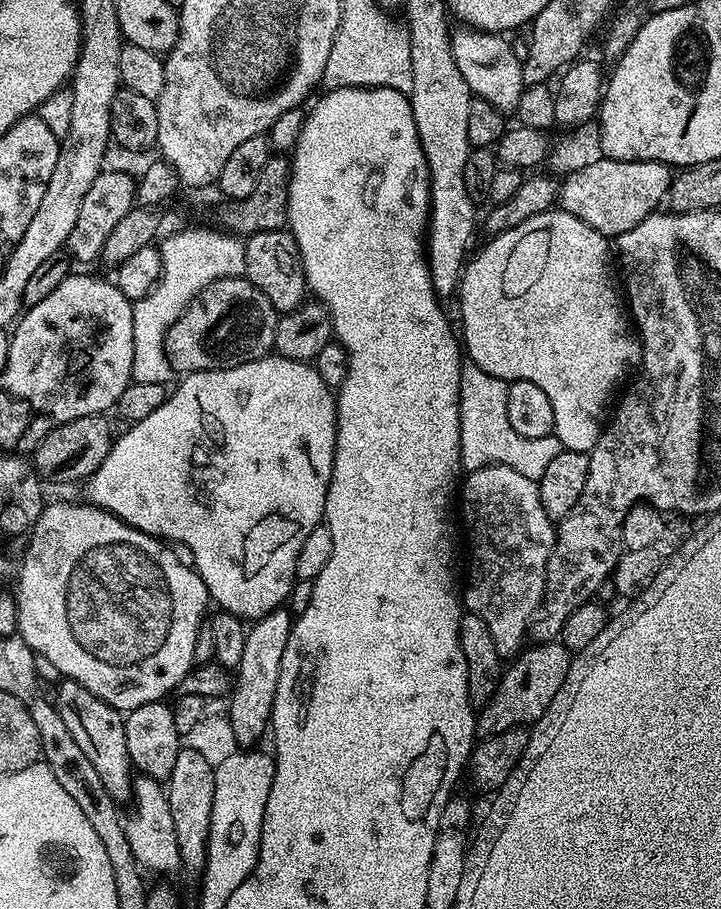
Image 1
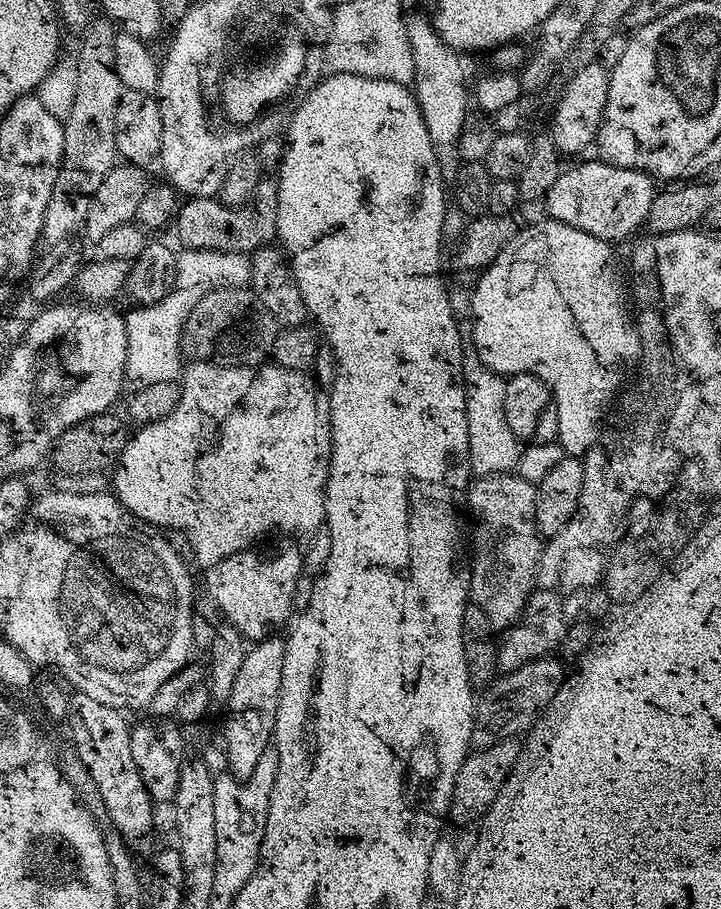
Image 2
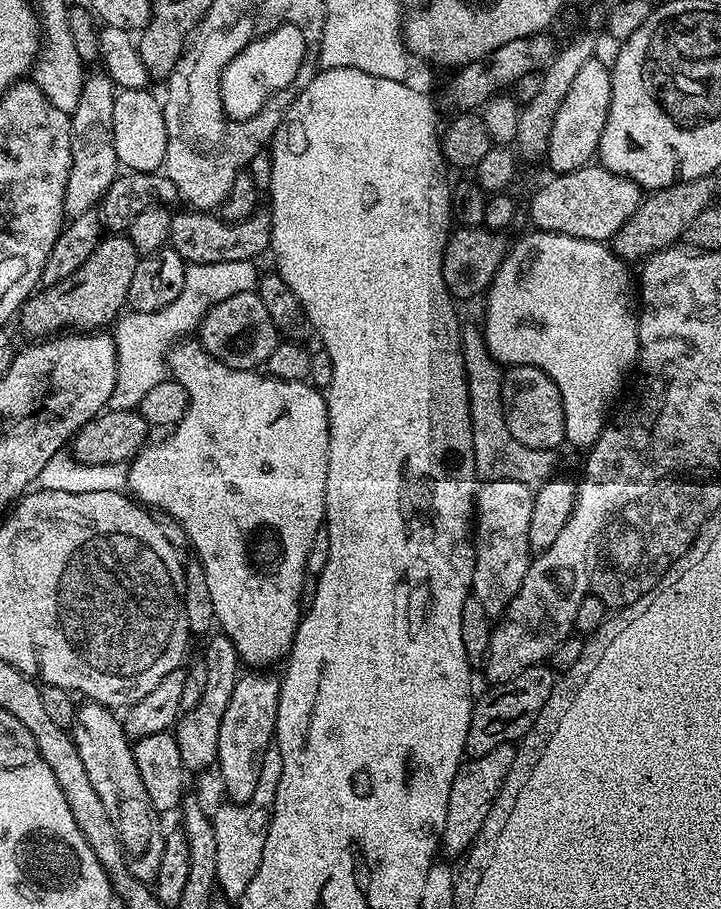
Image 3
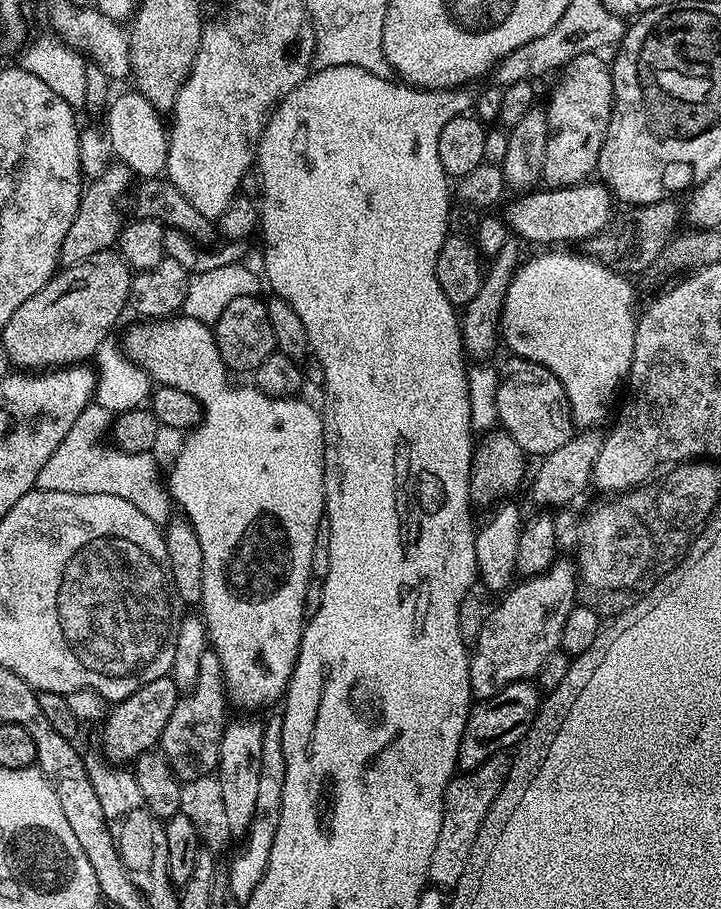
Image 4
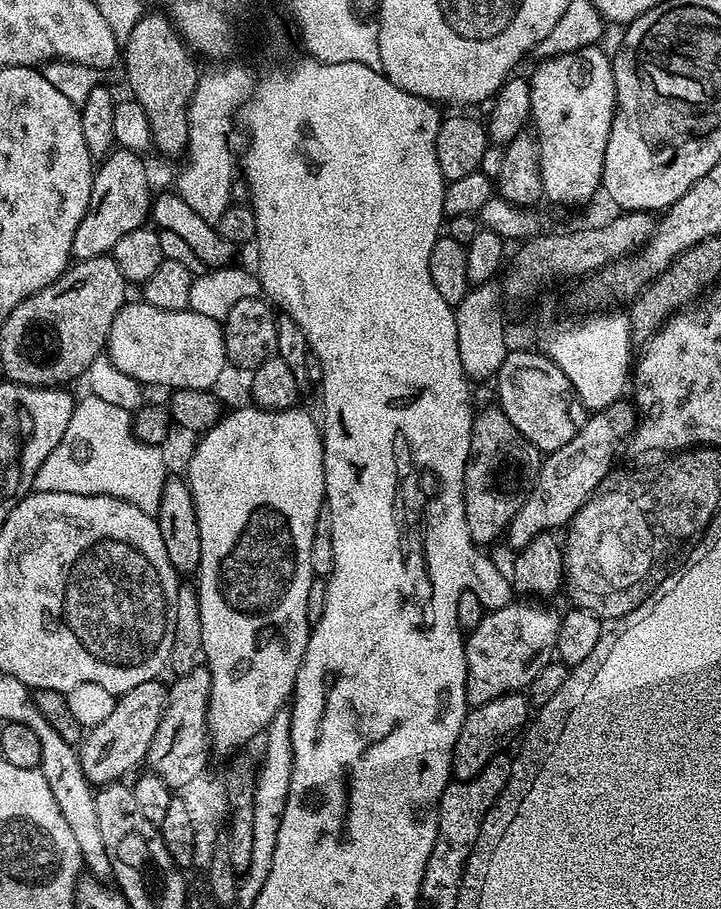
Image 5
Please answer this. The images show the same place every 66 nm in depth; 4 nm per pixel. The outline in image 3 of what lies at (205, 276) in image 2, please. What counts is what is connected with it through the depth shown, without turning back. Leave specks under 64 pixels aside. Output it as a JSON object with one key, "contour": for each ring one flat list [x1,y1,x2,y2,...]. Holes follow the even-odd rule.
{"contour":[[251,260,187,265,182,294,178,294,178,298,174,298,170,306,162,306,162,310,153,312,125,311,115,321,110,332,112,341,116,343,116,381,108,399,108,408,139,409,146,393,166,378,165,357,168,355,168,349,181,338,195,333,205,314,218,302,226,302,226,298,234,298,234,294,257,291,256,266]]}

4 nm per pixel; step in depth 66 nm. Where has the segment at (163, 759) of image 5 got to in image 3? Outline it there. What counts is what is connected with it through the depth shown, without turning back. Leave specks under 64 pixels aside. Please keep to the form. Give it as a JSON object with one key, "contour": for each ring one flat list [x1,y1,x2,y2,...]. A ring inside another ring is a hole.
{"contour":[[216,634,208,642,208,649,202,656,202,663,206,666,206,694,202,694,202,702,198,702,198,706,187,709,174,725,178,750,182,750,182,762,193,774,203,773,217,763,218,726,222,726,222,714,226,714,230,694,234,694,234,686,242,675,240,655,228,636]]}

